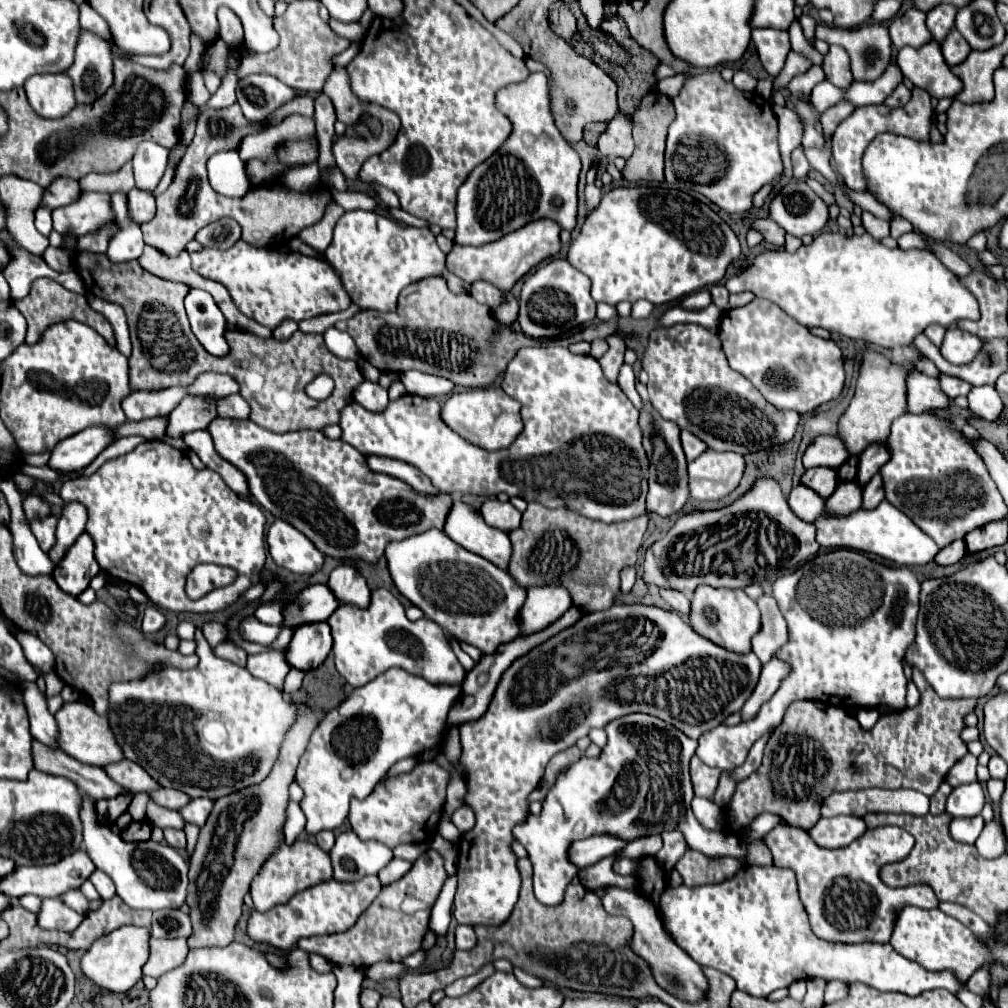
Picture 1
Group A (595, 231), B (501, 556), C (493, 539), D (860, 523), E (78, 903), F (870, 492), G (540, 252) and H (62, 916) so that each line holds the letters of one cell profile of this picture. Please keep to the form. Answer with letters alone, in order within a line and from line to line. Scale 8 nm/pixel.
A
B C
D
E
F
G
H

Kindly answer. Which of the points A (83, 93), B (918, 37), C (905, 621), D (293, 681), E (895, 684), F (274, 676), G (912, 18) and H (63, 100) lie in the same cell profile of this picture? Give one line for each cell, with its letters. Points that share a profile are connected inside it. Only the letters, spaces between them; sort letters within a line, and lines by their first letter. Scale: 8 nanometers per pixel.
A
B G
C E
D
F
H

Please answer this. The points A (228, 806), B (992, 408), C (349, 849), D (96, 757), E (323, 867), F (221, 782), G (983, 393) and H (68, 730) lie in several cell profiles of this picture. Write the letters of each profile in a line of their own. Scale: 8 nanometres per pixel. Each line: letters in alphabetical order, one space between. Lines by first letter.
A
B G
C
D H
E
F

